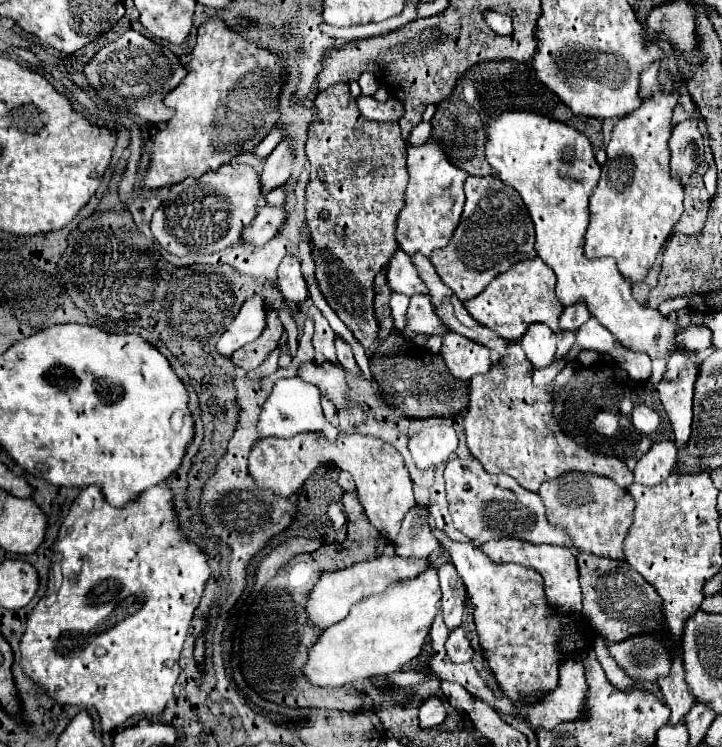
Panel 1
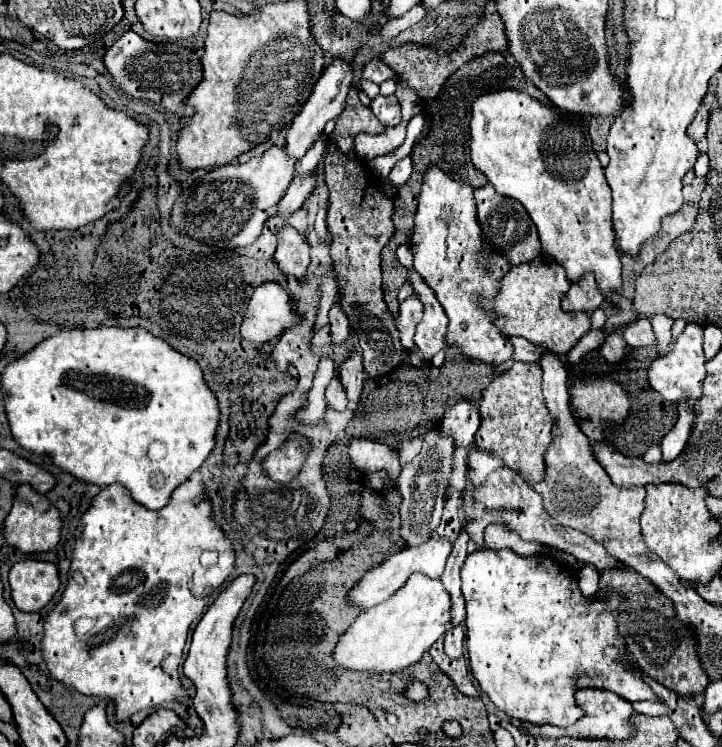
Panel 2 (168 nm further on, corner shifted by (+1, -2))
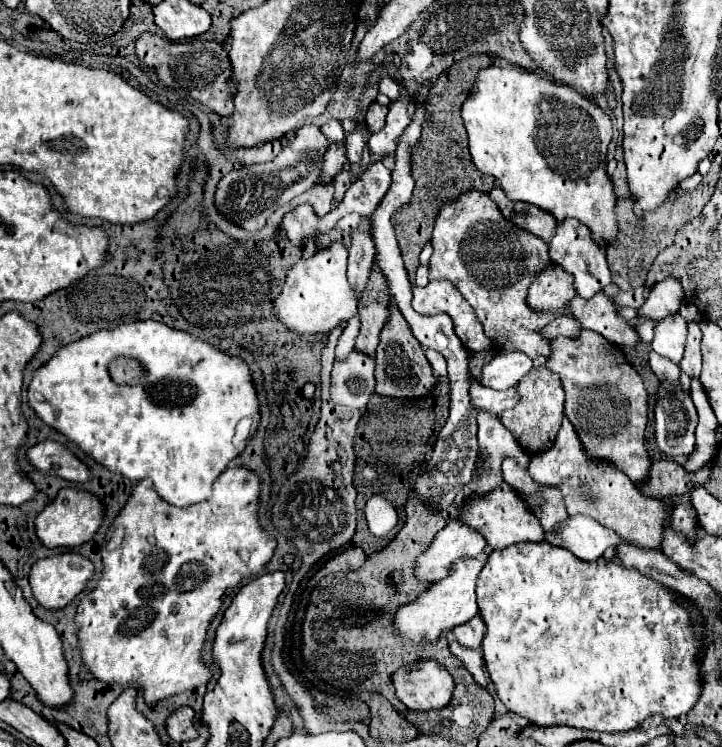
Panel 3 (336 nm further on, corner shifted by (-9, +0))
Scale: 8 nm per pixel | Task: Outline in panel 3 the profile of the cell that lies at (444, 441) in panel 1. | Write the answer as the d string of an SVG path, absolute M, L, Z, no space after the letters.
M470 377L471 405L475 411L489 411L489 413L503 413L511 407L517 405L519 395L515 393L515 387L507 389L507 391L495 391L489 387L483 387L479 381Z

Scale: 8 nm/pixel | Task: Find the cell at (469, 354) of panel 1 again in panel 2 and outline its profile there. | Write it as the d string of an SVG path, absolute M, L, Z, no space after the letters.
M429 167L425 173L425 181L421 187L419 195L419 205L417 205L417 215L415 215L415 229L411 237L411 251L413 251L413 269L423 277L423 281L435 291L439 303L443 305L447 317L449 317L449 331L447 331L447 347L457 345L463 349L463 355L469 359L477 359L489 365L497 365L503 361L509 361L513 357L513 345L509 343L509 337L501 333L499 327L491 323L493 313L485 311L479 307L479 297L481 299L495 299L499 291L499 283L503 275L511 269L509 259L505 255L491 251L489 243L483 239L481 225L477 223L477 207L475 207L475 197L473 197L473 187L453 181L447 177L441 169Z

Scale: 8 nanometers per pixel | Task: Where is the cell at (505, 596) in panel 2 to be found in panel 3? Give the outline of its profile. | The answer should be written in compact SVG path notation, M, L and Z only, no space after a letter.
M547 541L515 543L507 549L499 549L489 555L477 579L477 605L479 605L479 615L487 627L481 645L483 645L487 673L495 687L495 693L509 711L529 719L535 725L545 725L545 727L569 725L569 727L593 729L593 731L631 731L639 725L639 721L655 713L661 713L665 717L683 717L691 711L691 707L699 699L701 693L699 663L695 661L699 643L695 643L695 637L689 629L689 613L675 603L675 593L671 593L671 589L659 585L655 579L643 577L639 571L625 569L615 561L603 561L603 559L599 559L597 563L585 563L579 561L579 557L575 557L571 551L563 547L559 549L557 545L551 545Z

